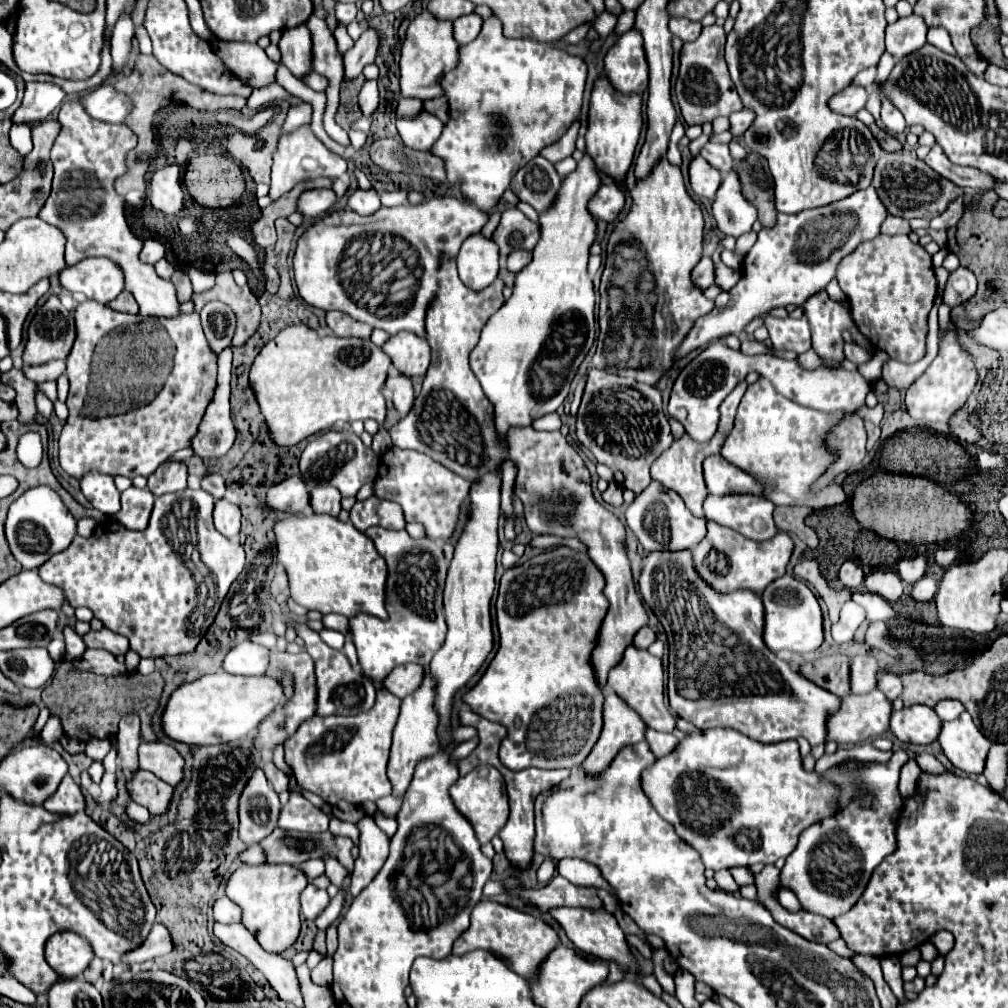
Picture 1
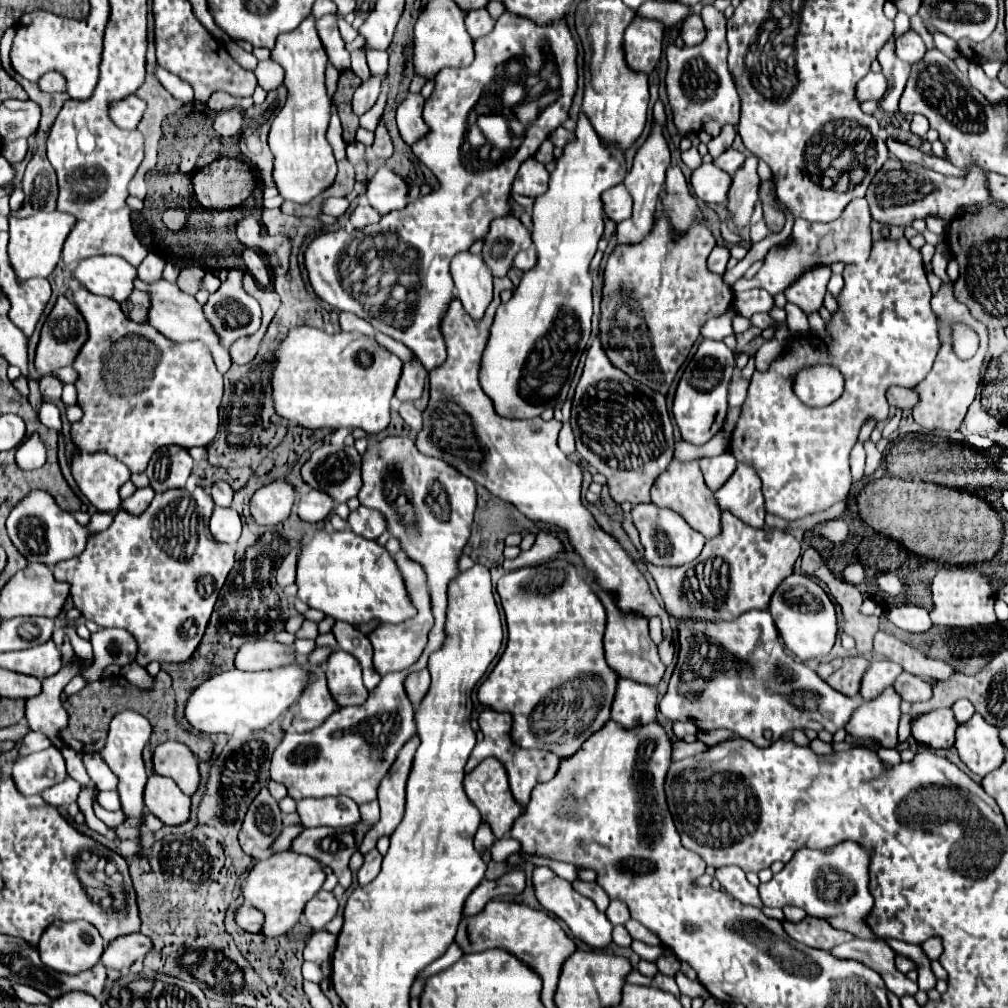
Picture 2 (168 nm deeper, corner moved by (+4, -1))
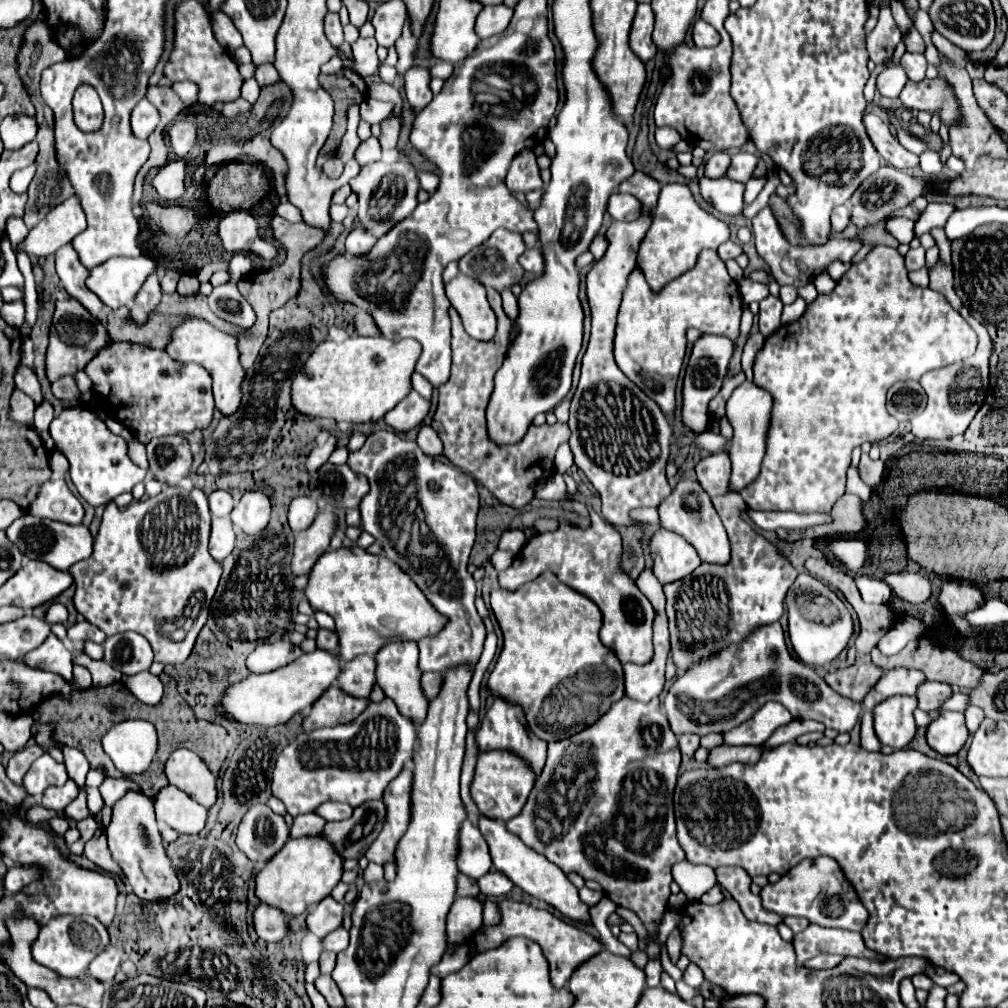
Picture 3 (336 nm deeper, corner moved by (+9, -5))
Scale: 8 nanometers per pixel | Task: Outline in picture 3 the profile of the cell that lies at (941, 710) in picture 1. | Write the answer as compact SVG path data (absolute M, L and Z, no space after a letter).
M970 707L966 713L964 713L964 717L966 717L966 725L968 725L968 731L970 733L974 733L978 727L980 727L980 723L982 723L982 719L986 717L984 715L984 711L980 709L980 707Z

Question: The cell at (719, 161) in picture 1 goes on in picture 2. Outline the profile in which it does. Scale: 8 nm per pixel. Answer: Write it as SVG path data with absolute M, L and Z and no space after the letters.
M729 147L725 153L721 153L719 157L715 157L715 159L713 159L713 165L721 167L723 171L727 171L727 173L731 173L731 175L733 175L733 173L743 165L743 161L745 161L745 155Z

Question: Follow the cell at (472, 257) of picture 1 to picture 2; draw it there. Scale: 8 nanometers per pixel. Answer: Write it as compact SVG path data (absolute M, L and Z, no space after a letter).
M459 251L451 261L457 297L473 319L481 319L493 297L493 275L481 255Z

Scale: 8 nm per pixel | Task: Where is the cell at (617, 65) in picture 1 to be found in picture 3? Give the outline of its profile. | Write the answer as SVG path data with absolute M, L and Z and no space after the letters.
M640 3L630 33L630 47L644 63L656 55L656 47L652 45L652 29L654 29L654 11L650 3Z

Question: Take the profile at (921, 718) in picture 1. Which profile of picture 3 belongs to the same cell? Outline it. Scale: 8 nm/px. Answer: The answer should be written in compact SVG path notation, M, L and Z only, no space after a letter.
M942 711L938 719L928 727L926 739L932 749L940 755L956 755L964 743L968 741L968 729L964 723L964 715L958 711Z

